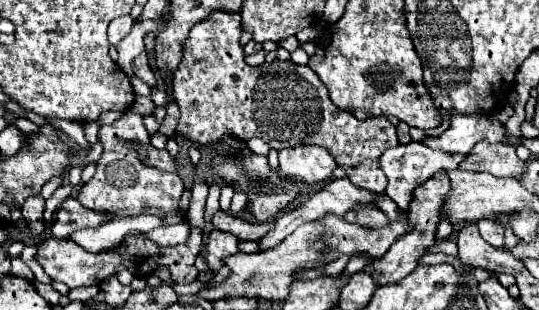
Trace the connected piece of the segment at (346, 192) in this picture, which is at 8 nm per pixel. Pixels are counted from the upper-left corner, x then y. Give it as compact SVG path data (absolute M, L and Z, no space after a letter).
M346 177L344 179L336 179L336 181L330 181L326 183L316 195L312 195L306 203L302 203L300 207L296 207L294 211L286 211L282 217L276 219L276 227L260 241L260 249L270 249L270 247L276 247L284 237L288 237L296 227L304 225L304 223L310 223L310 221L318 221L326 215L344 215L348 211L354 209L354 205L374 205L376 203L376 197L378 193L370 193L368 189L358 189L356 185L352 185Z

